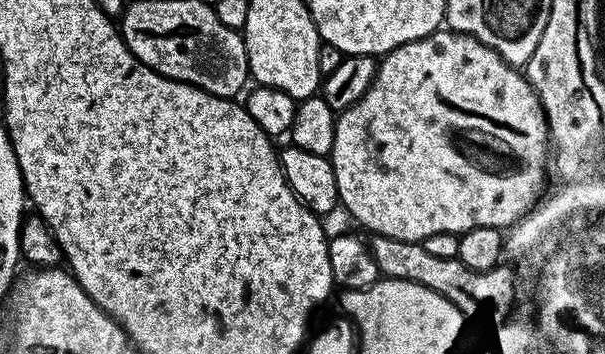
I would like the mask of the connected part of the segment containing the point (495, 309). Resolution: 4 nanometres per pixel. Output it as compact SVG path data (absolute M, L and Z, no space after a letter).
M371 234L368 239L372 257L376 257L379 272L388 279L407 279L440 293L452 305L456 305L467 320L487 319L490 325L497 325L511 314L514 307L514 275L505 265L493 267L491 271L468 269L456 257L445 259L428 253L421 243L409 243L389 239L383 235Z

